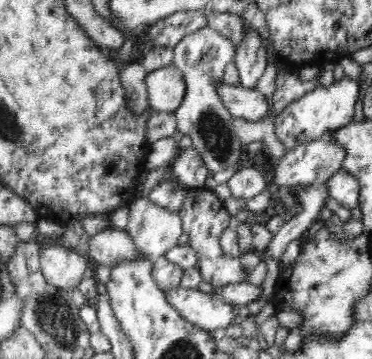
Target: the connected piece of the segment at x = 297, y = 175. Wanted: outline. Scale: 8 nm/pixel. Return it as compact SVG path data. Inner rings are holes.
M330 139L310 140L295 145L291 150L286 149L278 163L272 161L275 165L274 178L267 187L274 185L276 189L291 189L294 192L298 188L328 183L332 175L336 175L343 168L345 155L342 147Z

